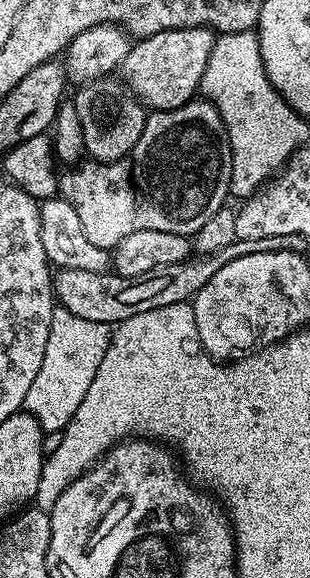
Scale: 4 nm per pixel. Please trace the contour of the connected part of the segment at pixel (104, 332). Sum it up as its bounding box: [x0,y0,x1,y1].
[24,308,111,431]

